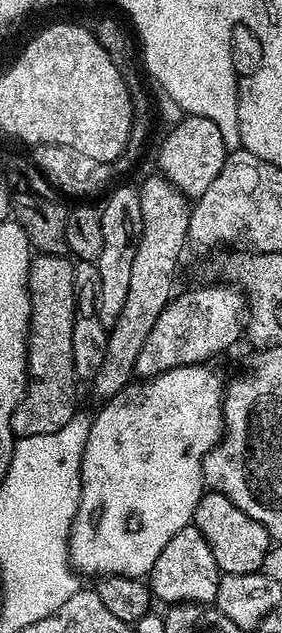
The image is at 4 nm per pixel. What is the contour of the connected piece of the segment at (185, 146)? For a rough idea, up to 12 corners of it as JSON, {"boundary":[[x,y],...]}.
{"boundary":[[191,114],[158,150],[163,178],[197,200],[228,153],[220,128]]}

